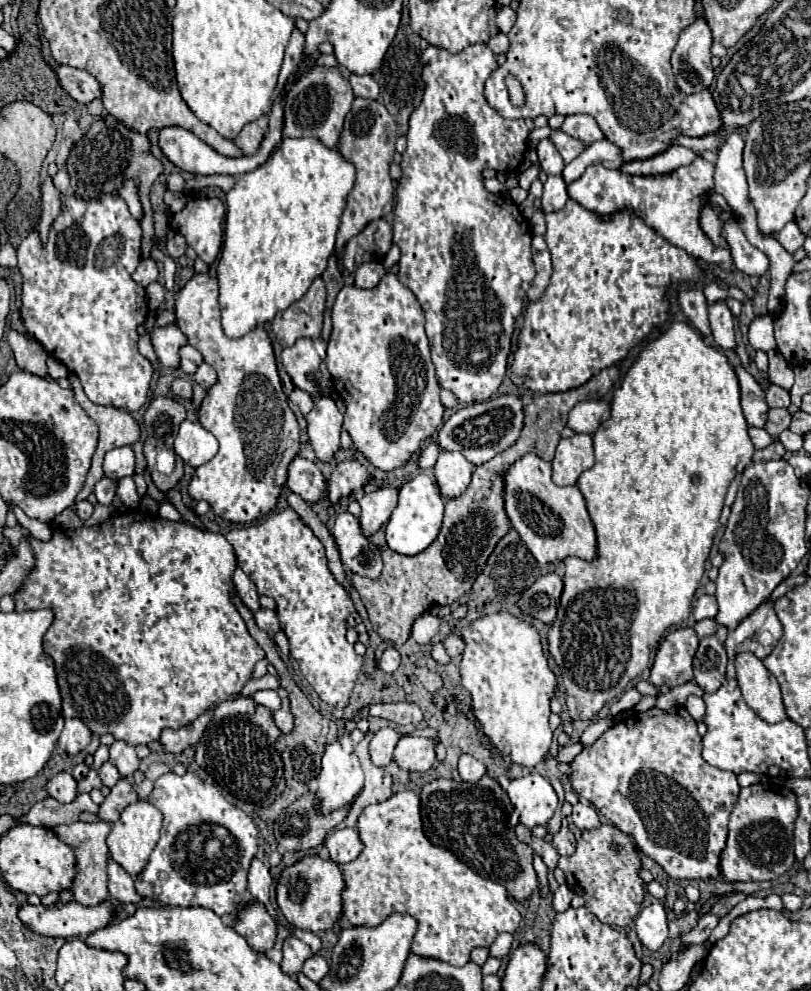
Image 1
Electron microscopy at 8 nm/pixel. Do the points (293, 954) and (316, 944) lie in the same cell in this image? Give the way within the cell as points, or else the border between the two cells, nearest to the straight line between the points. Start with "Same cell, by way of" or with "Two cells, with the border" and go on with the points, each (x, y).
Two cells, with the border (291, 936), (297, 937), (297, 939), (300, 939), (301, 941), (303, 941), (303, 943), (309, 945), (309, 947), (312, 949), (312, 952), (315, 955)

